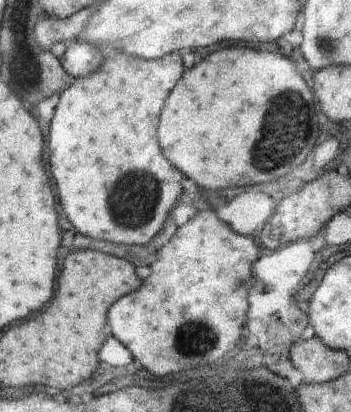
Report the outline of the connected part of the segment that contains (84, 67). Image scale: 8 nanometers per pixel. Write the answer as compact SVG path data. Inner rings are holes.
M79 39L67 46L61 65L68 74L76 78L90 74L103 60L104 56L98 47Z

